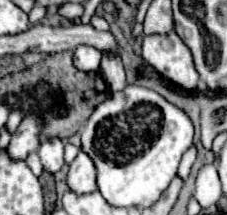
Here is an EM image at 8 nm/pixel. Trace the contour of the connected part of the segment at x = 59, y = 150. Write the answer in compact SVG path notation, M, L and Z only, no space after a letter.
M44 139L38 149L38 155L44 171L54 175L64 165L64 143L60 139Z

